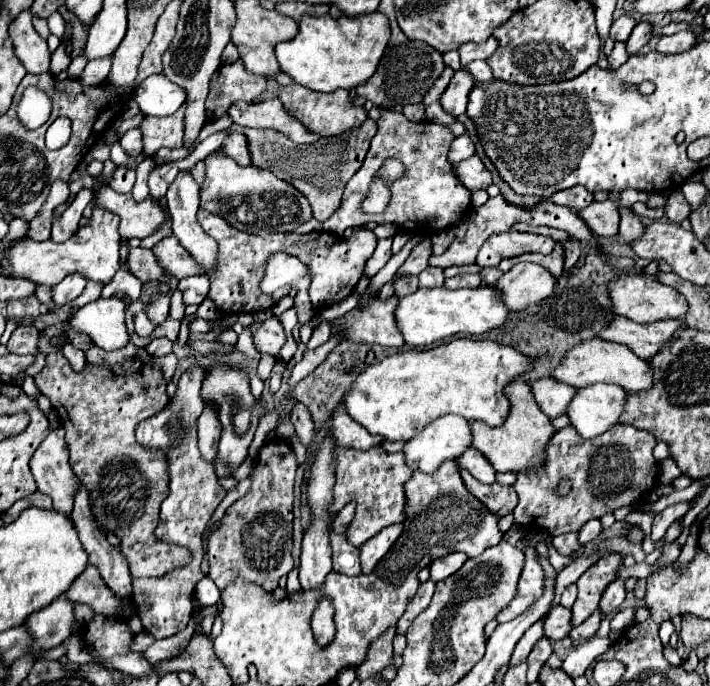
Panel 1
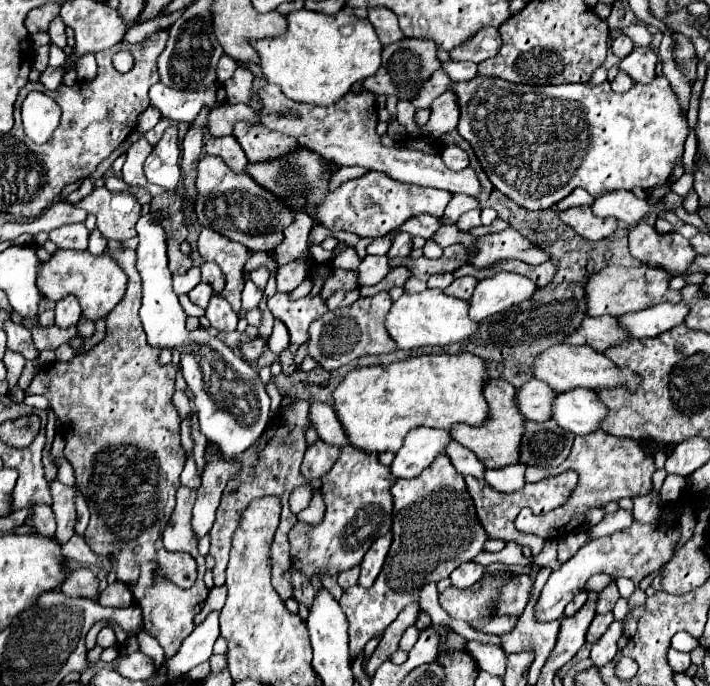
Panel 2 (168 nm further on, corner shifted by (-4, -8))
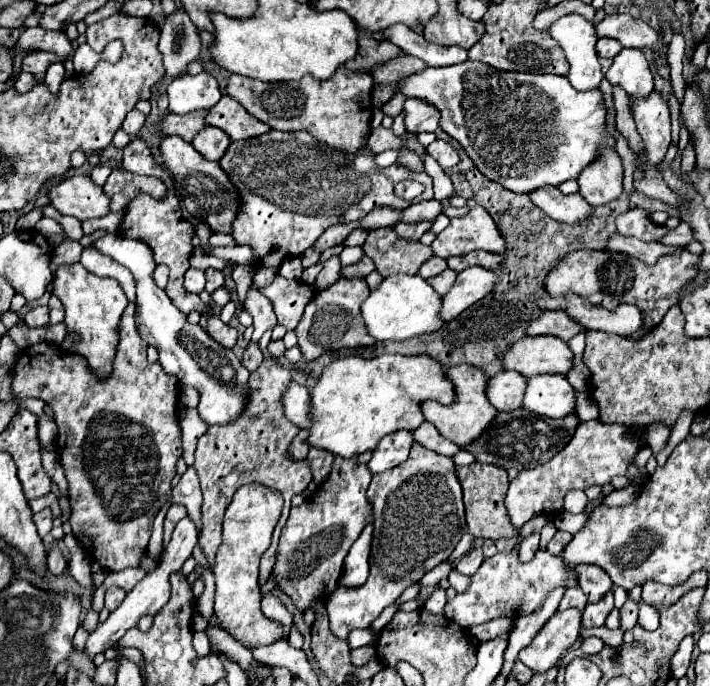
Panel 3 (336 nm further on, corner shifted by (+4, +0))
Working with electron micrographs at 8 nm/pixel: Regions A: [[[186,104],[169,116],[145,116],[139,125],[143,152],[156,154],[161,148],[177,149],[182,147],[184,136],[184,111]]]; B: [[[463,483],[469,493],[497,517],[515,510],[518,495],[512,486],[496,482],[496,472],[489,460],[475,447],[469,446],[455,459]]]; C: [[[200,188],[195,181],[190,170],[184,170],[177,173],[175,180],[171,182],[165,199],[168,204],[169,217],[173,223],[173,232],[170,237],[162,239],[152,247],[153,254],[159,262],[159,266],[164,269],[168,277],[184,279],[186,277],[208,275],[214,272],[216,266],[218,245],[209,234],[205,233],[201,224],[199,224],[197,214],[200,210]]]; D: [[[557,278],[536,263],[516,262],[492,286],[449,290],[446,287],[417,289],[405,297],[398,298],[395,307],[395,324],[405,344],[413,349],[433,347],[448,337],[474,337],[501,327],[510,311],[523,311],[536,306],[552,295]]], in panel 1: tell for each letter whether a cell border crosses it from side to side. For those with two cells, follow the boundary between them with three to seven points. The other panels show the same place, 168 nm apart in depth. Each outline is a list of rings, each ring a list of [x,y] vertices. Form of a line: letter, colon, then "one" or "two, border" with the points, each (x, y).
A: one
B: two, border (459, 469), (464, 467), (480, 482), (495, 482)
C: two, border (173, 236), (202, 268), (204, 274)
D: two, border (491, 286), (499, 293), (499, 297), (510, 310)

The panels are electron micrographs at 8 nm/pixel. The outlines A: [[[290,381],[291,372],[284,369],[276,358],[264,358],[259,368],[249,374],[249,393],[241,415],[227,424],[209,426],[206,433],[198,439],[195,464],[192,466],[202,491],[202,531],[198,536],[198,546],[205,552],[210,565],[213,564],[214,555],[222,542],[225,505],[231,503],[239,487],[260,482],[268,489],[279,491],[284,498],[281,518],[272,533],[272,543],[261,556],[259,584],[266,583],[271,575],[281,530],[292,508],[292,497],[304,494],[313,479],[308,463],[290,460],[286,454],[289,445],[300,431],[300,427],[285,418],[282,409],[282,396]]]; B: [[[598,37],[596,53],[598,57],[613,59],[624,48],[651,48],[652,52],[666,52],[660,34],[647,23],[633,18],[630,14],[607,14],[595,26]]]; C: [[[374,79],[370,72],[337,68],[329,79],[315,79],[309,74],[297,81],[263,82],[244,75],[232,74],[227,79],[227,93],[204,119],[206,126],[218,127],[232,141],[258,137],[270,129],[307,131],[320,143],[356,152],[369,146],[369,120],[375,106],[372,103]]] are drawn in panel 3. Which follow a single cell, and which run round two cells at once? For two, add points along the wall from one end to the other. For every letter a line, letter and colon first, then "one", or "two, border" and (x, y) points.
A: one
B: two, border (598, 38), (614, 38), (623, 48)
C: two, border (229, 96), (250, 114), (270, 128)

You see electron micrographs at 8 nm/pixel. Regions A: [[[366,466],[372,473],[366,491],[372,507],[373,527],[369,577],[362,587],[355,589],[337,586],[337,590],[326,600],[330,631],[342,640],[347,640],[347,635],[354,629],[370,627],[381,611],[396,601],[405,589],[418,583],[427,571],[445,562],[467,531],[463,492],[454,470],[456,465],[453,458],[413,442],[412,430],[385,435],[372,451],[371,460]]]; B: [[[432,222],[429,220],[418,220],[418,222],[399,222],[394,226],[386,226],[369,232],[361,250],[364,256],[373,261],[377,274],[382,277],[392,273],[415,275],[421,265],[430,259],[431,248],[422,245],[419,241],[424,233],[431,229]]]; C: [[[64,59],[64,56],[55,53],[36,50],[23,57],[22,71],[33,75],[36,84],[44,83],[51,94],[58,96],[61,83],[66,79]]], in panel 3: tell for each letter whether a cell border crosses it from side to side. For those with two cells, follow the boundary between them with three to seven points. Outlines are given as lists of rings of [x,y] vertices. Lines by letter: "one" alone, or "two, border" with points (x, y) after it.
A: two, border (413, 442), (404, 460), (387, 470), (372, 475)
B: two, border (394, 226), (394, 230), (401, 236), (418, 240)
C: two, border (62, 62), (54, 61), (46, 69), (44, 82)

